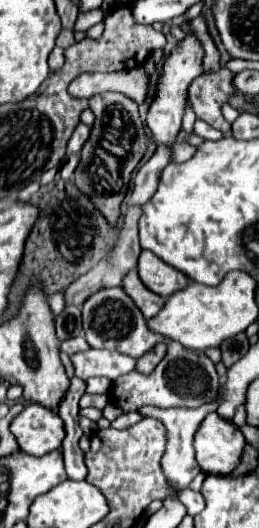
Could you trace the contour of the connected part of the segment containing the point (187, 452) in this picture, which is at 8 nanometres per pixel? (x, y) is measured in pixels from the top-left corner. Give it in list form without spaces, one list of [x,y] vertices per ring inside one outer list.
[[[221,395],[215,403],[209,403],[209,405],[203,405],[199,409],[157,409],[157,407],[143,407],[139,409],[143,415],[149,415],[149,417],[155,417],[159,419],[165,427],[167,427],[167,451],[163,455],[163,473],[165,477],[177,487],[177,489],[183,489],[191,483],[191,479],[201,471],[199,469],[199,463],[195,461],[195,449],[193,449],[193,435],[197,431],[197,425],[203,421],[203,417],[211,411],[215,411],[221,403]]]

